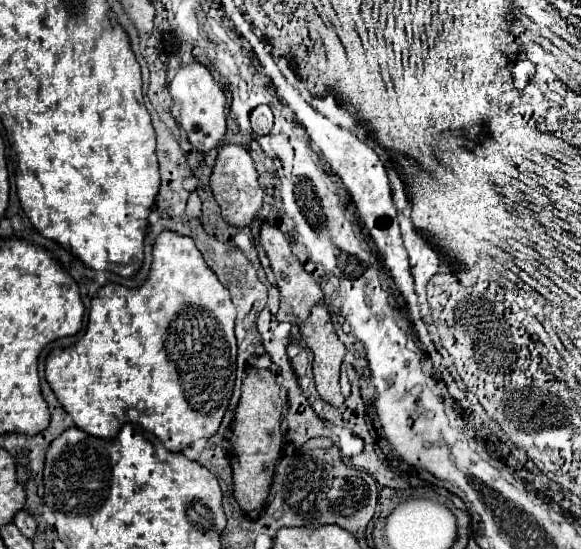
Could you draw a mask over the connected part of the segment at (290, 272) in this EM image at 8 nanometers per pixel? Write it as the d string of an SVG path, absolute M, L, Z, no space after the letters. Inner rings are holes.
M268 224L262 226L260 244L262 244L262 248L264 248L266 254L268 254L268 260L270 260L270 266L272 266L272 270L274 270L276 284L278 284L278 290L280 290L278 322L290 322L290 324L300 326L300 324L308 318L312 306L316 306L316 304L324 298L322 288L320 288L320 284L302 268L300 260L298 260L298 258L292 254L292 250L290 250L288 238L286 238L276 226L268 226Z

